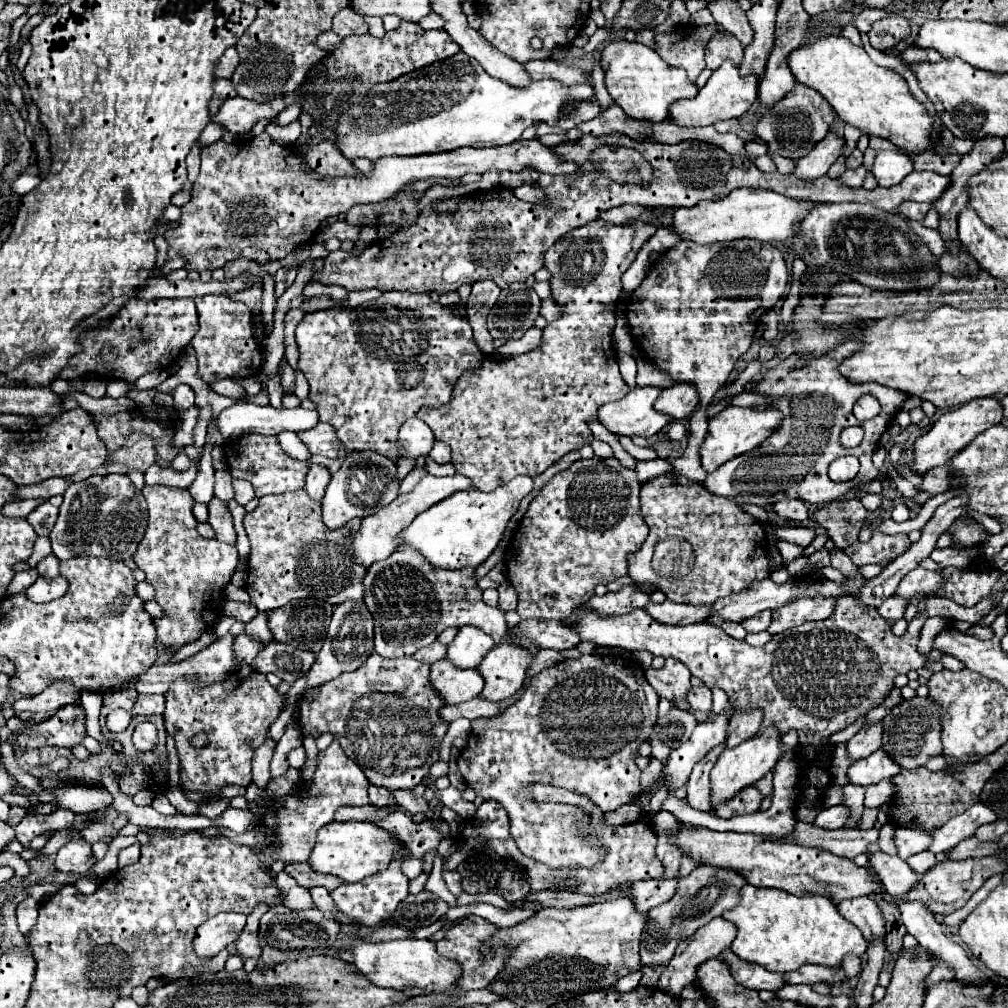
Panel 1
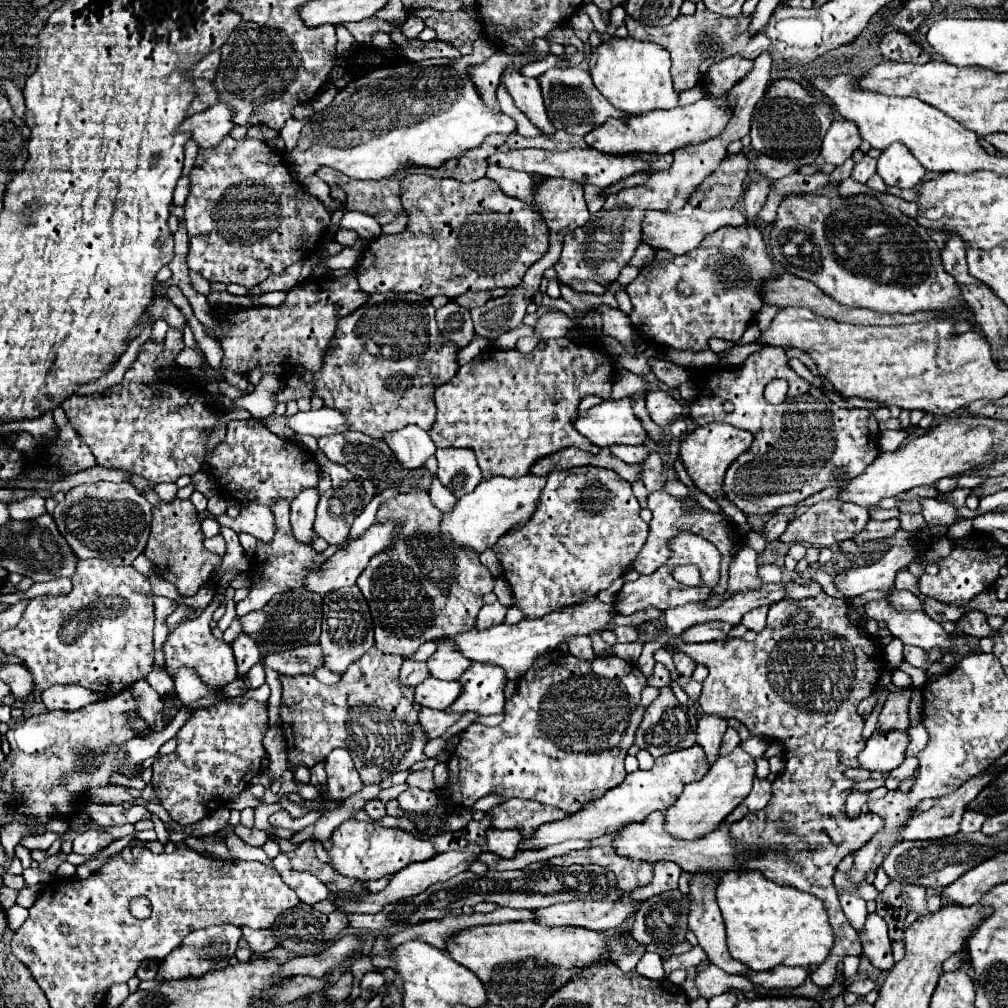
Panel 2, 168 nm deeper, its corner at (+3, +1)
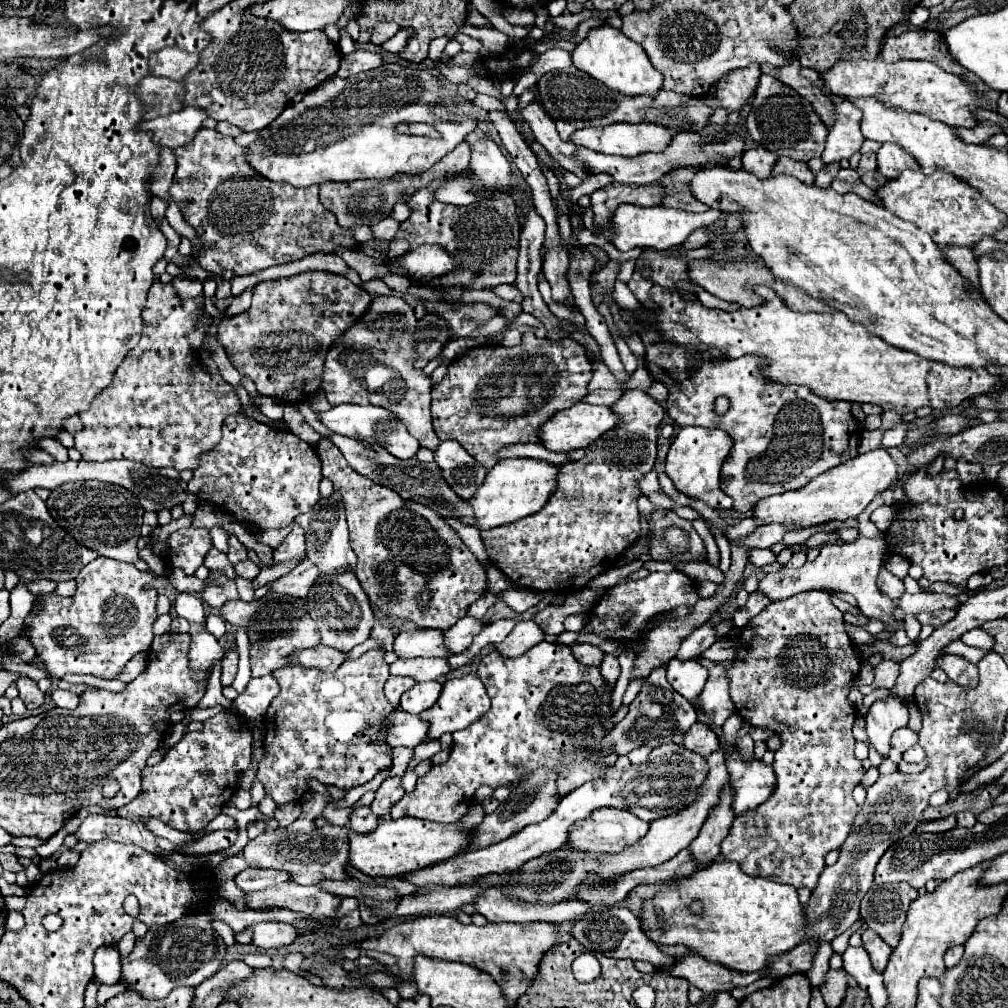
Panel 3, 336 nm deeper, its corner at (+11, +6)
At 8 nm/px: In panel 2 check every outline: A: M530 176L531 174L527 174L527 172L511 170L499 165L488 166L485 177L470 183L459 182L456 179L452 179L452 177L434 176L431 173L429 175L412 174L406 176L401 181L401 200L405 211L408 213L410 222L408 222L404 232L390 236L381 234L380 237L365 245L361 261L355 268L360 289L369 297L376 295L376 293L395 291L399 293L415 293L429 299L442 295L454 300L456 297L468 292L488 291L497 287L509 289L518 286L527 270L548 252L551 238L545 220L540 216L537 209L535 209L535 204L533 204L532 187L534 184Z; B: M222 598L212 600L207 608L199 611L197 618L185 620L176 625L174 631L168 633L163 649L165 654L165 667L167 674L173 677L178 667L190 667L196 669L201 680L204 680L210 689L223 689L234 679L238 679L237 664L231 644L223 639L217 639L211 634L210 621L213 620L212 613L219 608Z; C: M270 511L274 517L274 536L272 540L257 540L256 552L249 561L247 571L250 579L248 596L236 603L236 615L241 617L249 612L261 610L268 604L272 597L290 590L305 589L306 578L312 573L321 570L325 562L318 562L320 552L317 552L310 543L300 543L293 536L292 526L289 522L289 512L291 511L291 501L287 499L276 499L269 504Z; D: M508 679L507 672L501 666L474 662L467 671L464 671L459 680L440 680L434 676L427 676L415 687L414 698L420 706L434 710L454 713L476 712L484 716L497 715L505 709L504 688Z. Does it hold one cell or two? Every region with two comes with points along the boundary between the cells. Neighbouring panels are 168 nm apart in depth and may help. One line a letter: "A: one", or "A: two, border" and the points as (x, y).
A: two, border (484, 177), (492, 179), (505, 194), (523, 200), (534, 209)
B: one
C: one
D: two, border (459, 680), (461, 684), (460, 694), (447, 710)

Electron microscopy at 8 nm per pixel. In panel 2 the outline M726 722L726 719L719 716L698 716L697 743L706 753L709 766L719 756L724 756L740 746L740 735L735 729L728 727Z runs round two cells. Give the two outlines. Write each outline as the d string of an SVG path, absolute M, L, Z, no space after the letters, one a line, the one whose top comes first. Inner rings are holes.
M704 714L698 716L697 743L706 753L709 766L716 762L719 757L722 737L729 728L726 719L719 716Z
M732 727L727 728L724 737L722 737L719 756L724 756L725 754L732 752L736 747L739 747L741 743L740 740L740 735L738 735L738 732L735 729Z

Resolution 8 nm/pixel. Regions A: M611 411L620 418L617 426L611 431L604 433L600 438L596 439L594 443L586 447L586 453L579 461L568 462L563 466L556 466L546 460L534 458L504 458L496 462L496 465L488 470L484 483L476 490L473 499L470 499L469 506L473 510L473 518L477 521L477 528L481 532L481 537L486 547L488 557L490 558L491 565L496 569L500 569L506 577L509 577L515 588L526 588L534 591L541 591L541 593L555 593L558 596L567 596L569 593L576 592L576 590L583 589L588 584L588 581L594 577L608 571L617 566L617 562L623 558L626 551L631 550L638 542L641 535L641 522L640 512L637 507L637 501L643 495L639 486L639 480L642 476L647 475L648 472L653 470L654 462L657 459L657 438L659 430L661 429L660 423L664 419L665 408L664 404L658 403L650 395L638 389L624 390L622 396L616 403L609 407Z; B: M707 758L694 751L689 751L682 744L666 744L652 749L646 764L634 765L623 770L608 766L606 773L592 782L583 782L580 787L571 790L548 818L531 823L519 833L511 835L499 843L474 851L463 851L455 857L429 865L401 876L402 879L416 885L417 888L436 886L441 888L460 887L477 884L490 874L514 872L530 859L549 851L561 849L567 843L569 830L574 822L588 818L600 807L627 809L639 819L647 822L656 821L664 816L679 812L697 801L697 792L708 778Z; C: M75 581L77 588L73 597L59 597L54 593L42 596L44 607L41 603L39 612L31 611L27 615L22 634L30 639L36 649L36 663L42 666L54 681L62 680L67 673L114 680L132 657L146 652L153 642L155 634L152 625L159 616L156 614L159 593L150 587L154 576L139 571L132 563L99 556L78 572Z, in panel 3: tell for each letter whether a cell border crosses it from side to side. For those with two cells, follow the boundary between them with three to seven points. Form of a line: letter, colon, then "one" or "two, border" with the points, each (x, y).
A: two, border (559, 466), (556, 488), (549, 499), (537, 511), (514, 522), (493, 526), (480, 531)
B: one
C: one

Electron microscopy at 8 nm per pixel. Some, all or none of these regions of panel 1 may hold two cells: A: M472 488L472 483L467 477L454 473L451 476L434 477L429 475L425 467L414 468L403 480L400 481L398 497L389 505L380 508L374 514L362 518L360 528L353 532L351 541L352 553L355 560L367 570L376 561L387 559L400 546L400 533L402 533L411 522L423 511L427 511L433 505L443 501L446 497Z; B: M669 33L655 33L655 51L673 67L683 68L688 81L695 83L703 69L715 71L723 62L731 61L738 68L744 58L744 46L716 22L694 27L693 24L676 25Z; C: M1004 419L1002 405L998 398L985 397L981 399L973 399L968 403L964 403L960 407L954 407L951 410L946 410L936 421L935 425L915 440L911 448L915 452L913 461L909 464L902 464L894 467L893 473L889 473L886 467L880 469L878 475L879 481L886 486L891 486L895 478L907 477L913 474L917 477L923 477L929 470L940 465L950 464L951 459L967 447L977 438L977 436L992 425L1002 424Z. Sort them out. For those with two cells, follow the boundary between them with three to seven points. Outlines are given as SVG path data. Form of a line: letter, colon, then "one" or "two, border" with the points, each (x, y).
A: two, border (428, 475), (426, 474), (411, 490), (398, 496)
B: two, border (725, 32), (716, 32), (708, 41), (703, 51), (706, 67)
C: one

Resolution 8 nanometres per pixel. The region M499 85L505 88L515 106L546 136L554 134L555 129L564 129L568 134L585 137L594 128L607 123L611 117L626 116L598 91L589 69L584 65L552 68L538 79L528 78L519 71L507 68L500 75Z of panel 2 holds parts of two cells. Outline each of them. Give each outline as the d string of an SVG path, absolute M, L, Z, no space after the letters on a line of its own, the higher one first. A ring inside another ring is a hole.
M584 65L571 68L552 68L546 70L537 80L539 80L548 118L555 129L564 129L568 134L585 137L594 128L607 123L611 117L626 116L598 91L589 69Z
M507 68L500 75L499 85L505 88L515 106L528 116L543 135L554 134L555 128L548 118L537 78L528 78L519 71Z

